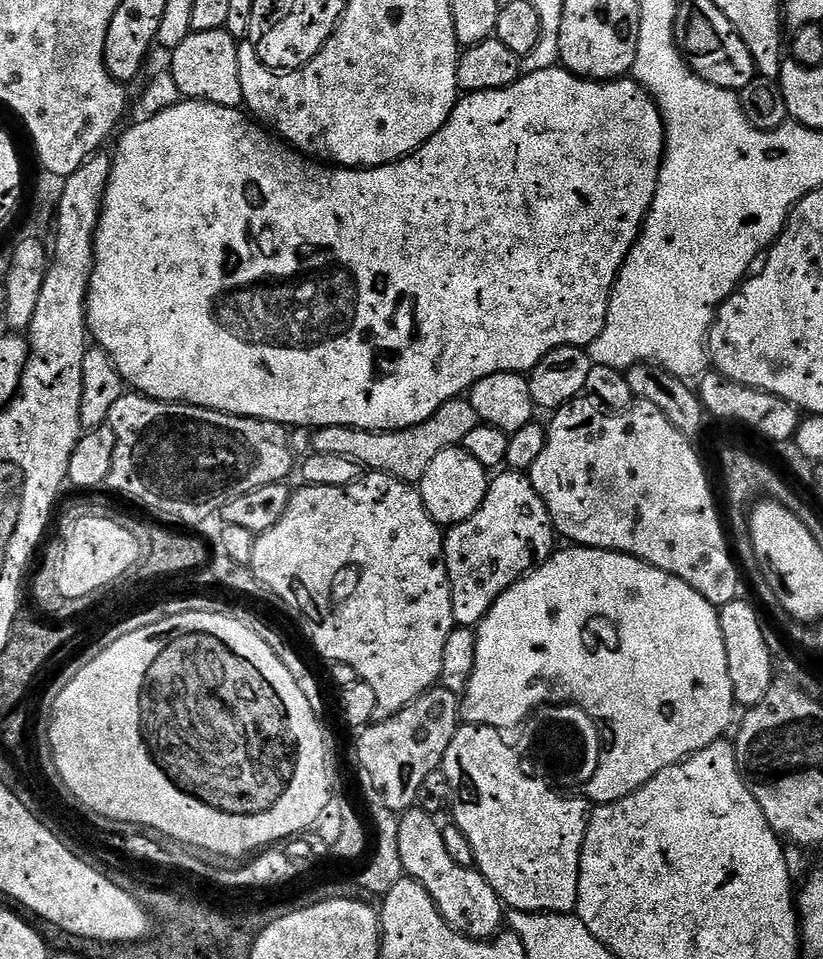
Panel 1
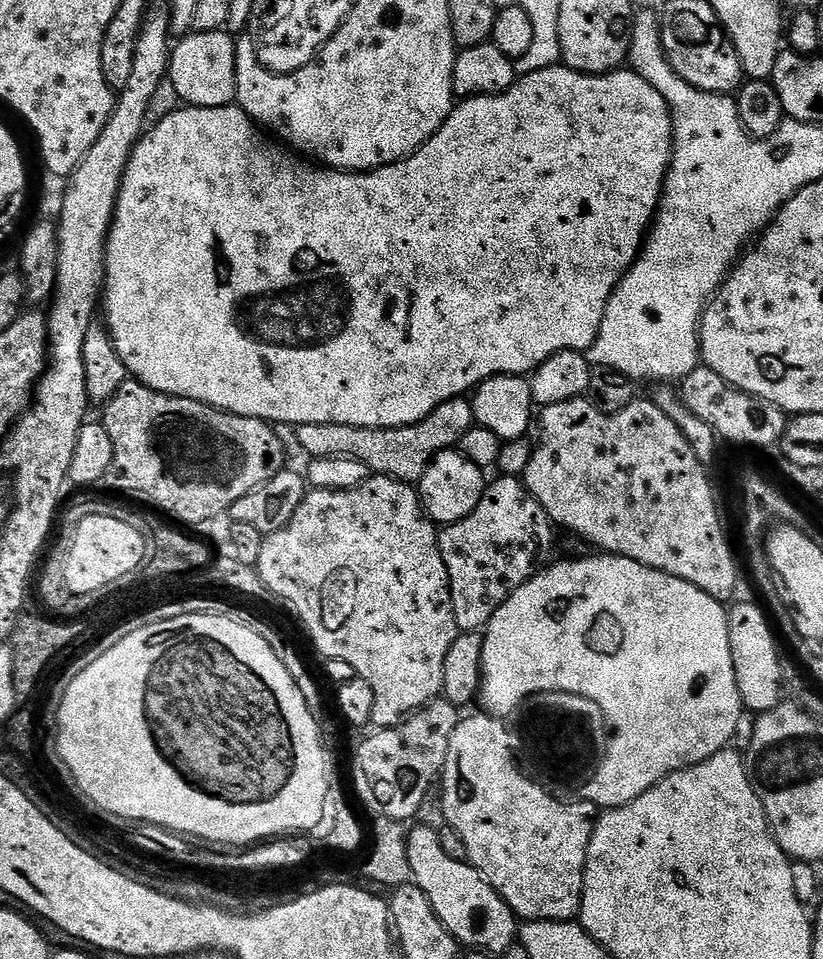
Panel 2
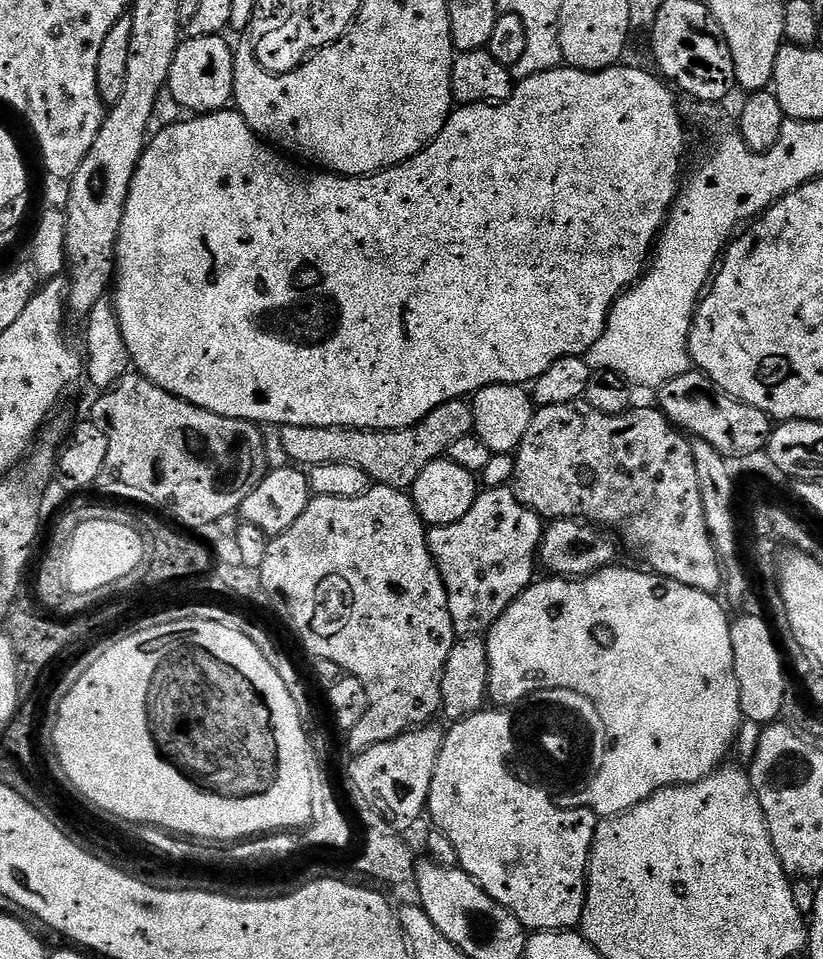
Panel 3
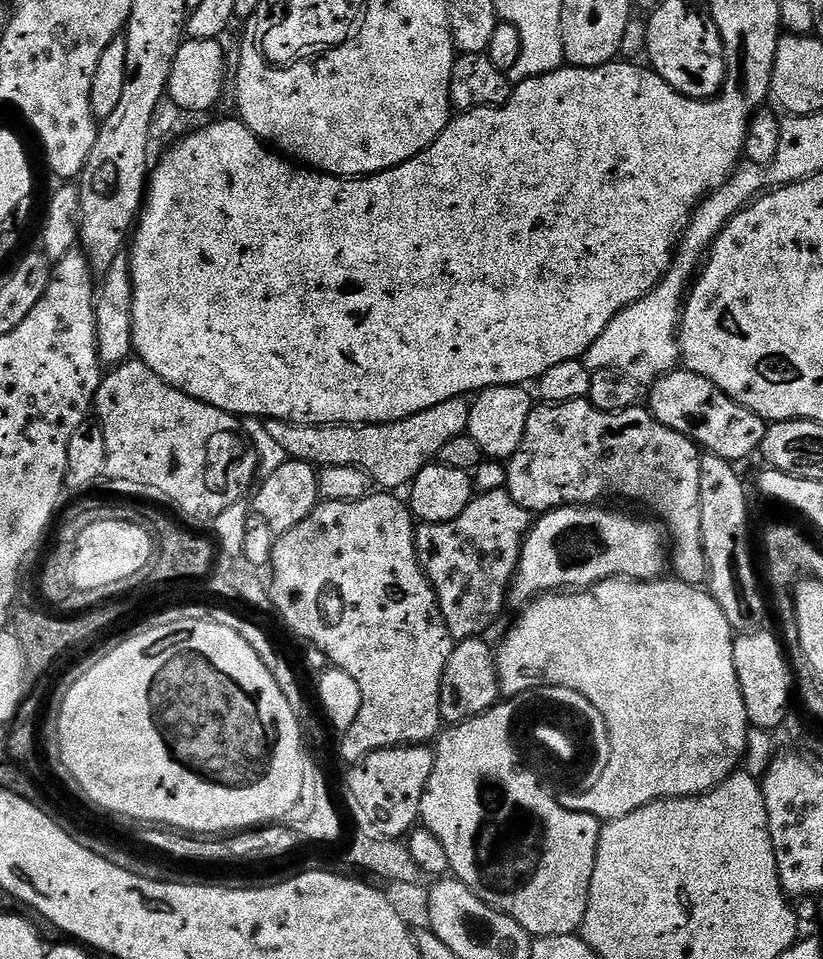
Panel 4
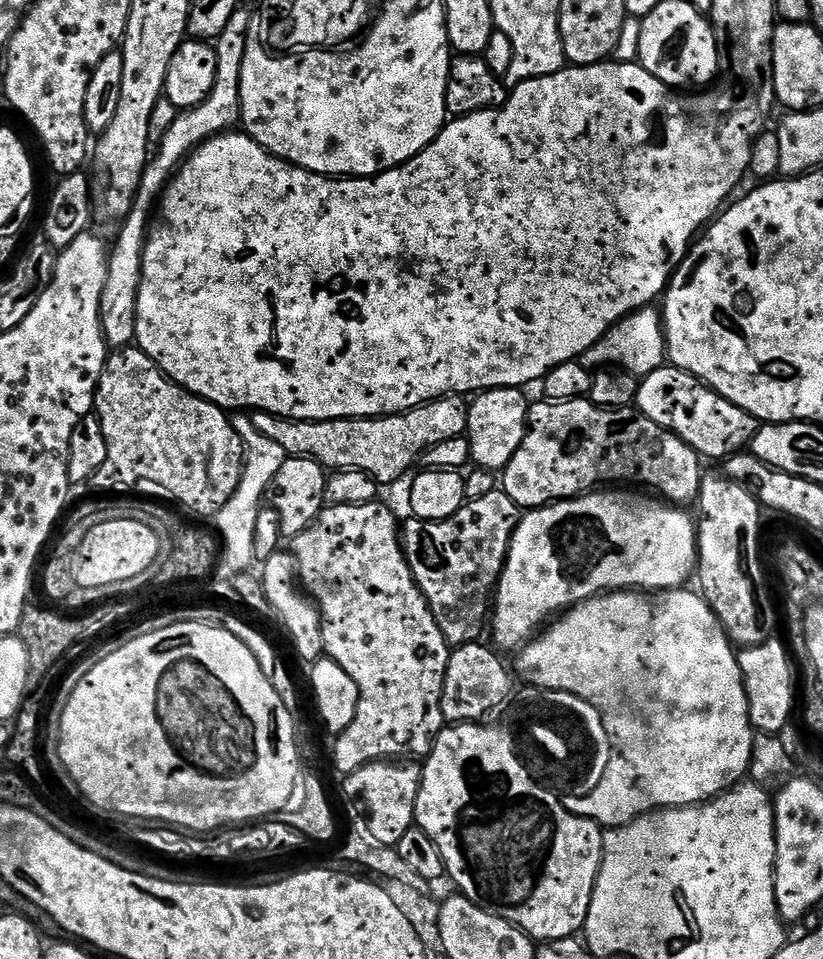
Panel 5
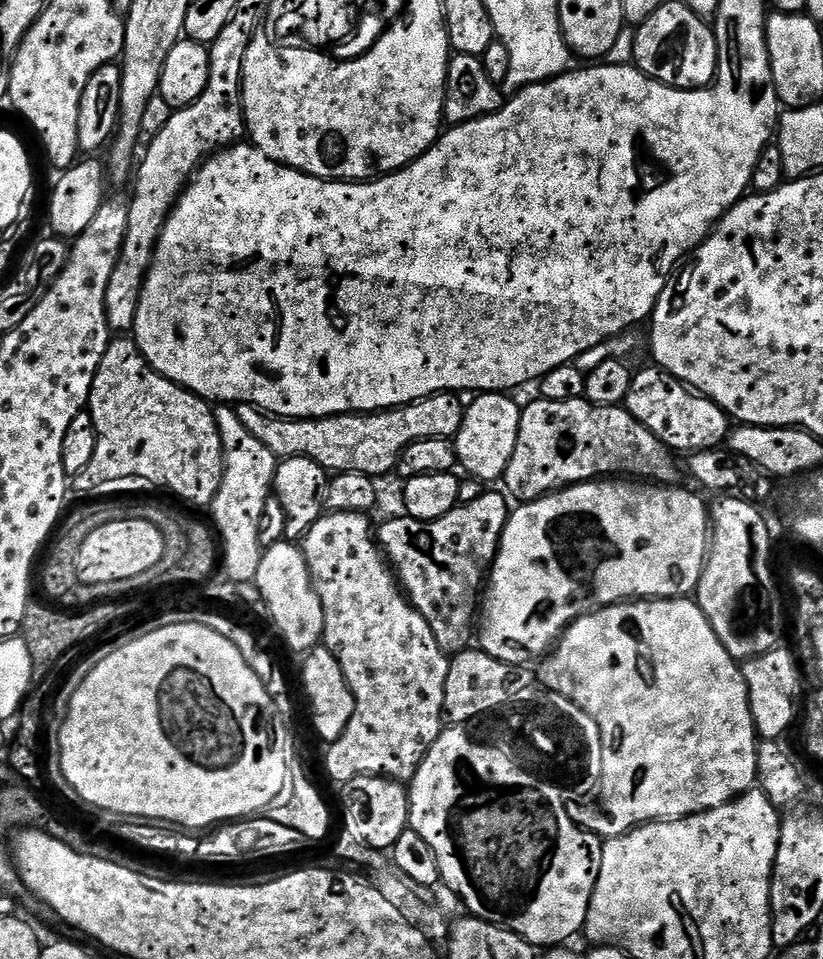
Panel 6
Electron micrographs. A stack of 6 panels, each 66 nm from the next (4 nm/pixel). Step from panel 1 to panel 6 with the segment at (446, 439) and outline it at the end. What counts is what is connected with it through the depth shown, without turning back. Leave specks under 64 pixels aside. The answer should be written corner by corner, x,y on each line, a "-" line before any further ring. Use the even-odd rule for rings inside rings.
440,392
436,396
428,396
424,400
417,400
414,404
405,404
402,408
390,408
383,412
371,414
345,414
342,416
321,416
314,420
290,420
283,416
274,416
256,408
253,404
241,404
238,411
240,421
262,442
277,458
290,456
309,456
318,462
329,473
361,472
373,478
381,478
387,472
395,473
400,463
400,455
411,444
419,440
430,438
455,438
464,421
465,405
460,404
461,397
450,392

